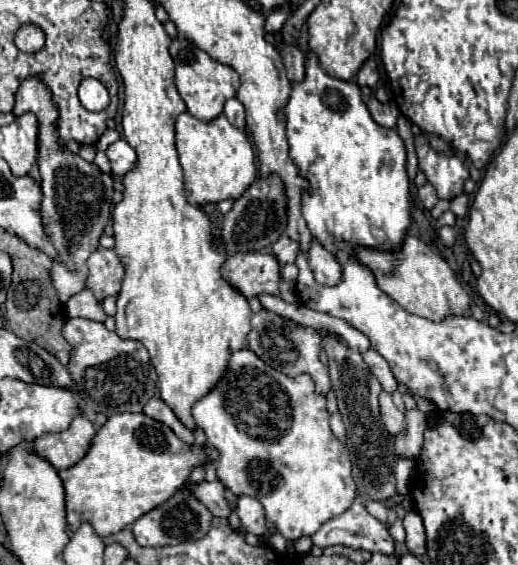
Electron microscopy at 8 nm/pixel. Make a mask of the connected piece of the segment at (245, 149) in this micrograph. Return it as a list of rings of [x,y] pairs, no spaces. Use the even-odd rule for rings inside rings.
[[[188,112],[180,114],[176,120],[176,148],[184,168],[184,190],[192,206],[236,200],[258,176],[256,154],[248,134],[232,126],[224,114],[212,122],[200,122]]]

